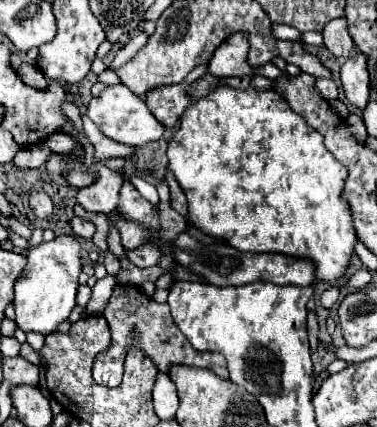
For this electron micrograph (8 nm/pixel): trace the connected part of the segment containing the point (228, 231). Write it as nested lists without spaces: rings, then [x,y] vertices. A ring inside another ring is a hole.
[[[219,85],[185,109],[181,129],[171,139],[167,157],[169,169],[187,195],[189,221],[197,229],[225,239],[237,251],[309,257],[315,261],[317,281],[331,283],[343,275],[355,243],[351,209],[343,197],[347,167],[327,151],[323,135],[309,129],[307,121],[279,93]]]

